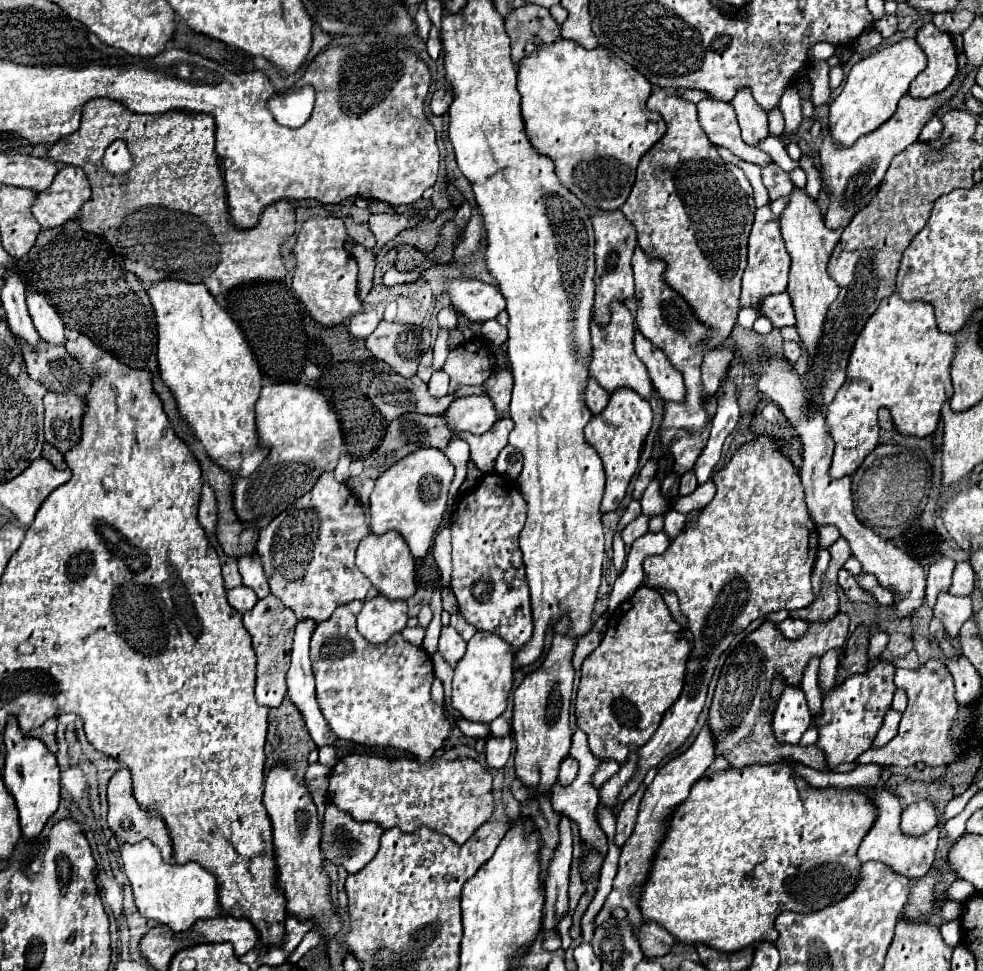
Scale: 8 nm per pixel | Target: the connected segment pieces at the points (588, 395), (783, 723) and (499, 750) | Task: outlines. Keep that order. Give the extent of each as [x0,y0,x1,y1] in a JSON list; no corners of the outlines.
[[585,379,609,415],[773,687,811,743],[485,735,511,769]]

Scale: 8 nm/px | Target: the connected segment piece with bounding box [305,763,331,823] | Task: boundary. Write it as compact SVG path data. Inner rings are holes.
M319 763L315 765L309 765L307 767L307 773L305 773L305 785L313 797L313 803L317 807L317 815L323 823L323 813L325 813L325 805L329 801L327 797L327 787L329 787L329 773L331 769L329 767L323 767Z

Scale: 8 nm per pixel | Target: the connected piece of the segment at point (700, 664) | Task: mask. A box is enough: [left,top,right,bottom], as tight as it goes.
[615,437,819,815]

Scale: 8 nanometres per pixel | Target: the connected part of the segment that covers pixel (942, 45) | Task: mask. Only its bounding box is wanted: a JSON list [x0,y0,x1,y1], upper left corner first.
[909,23,957,97]

